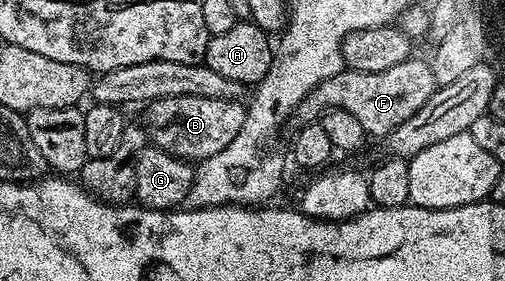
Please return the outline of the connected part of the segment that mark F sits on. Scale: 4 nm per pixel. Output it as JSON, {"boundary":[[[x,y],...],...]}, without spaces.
{"boundary":[[[411,58],[400,62],[400,66],[392,66],[389,70],[376,70],[365,72],[364,70],[352,70],[346,68],[343,71],[332,74],[332,78],[324,78],[316,90],[309,92],[300,102],[296,110],[296,116],[302,122],[314,122],[321,117],[323,112],[329,112],[332,108],[343,108],[352,114],[364,126],[367,137],[384,138],[400,122],[405,122],[432,98],[436,91],[434,75],[429,63],[425,59]]]}

